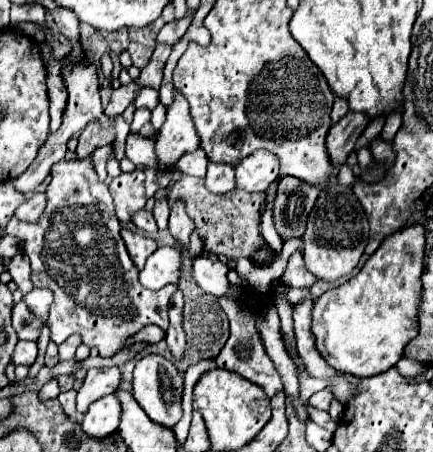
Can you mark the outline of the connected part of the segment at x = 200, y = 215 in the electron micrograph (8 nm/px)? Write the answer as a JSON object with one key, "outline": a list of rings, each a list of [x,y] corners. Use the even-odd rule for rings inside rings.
{"outline":[[[182,176],[178,184],[170,188],[170,204],[182,198],[186,202],[186,212],[194,220],[198,234],[204,240],[204,252],[220,254],[230,260],[238,260],[240,256],[252,258],[254,250],[264,244],[260,234],[260,206],[264,204],[264,194],[260,192],[244,192],[234,188],[226,194],[212,194],[206,190],[202,178]]]}

